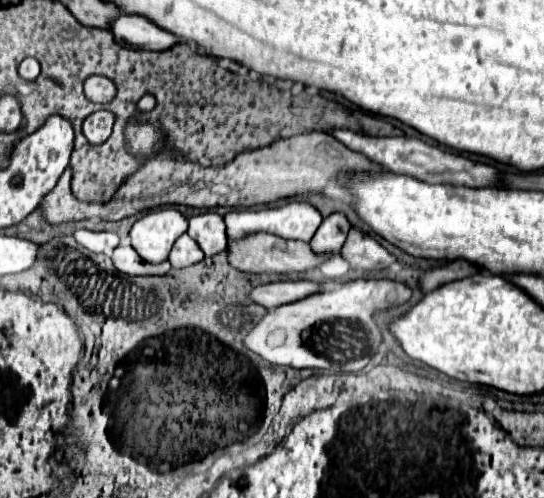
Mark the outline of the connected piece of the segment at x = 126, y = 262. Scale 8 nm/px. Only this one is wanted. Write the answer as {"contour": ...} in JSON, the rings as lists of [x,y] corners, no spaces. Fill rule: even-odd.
{"contour":[[[118,246],[112,252],[112,262],[114,268],[124,272],[124,274],[142,274],[142,276],[152,276],[152,274],[166,274],[170,270],[170,262],[160,262],[160,264],[148,264],[144,262],[132,246]]]}

